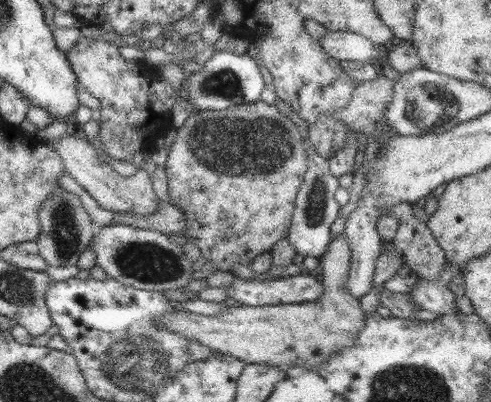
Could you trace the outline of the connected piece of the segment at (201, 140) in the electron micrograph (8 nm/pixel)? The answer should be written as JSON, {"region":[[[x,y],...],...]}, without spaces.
{"region":[[[261,99],[225,110],[192,111],[184,124],[175,129],[164,171],[170,202],[184,214],[184,238],[201,251],[200,264],[211,262],[221,272],[231,272],[233,266],[250,267],[256,256],[268,252],[279,239],[288,236],[295,199],[307,172],[302,134],[275,105]]]}

